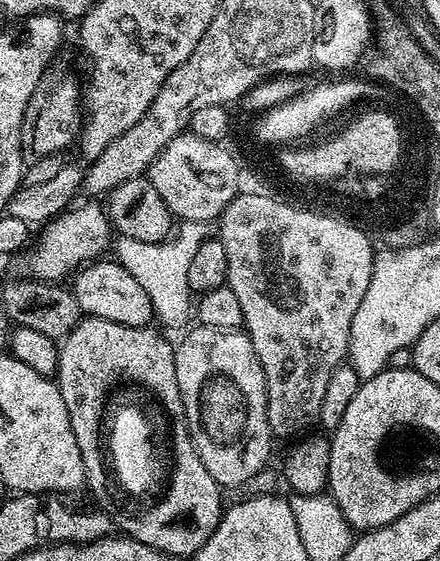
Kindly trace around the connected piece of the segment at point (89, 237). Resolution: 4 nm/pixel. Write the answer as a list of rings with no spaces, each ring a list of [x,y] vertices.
[[[102,204],[100,206],[78,205],[68,208],[42,226],[40,233],[43,234],[40,235],[39,242],[37,237],[34,244],[26,250],[27,269],[31,272],[28,274],[32,278],[40,281],[62,282],[64,280],[62,277],[70,278],[84,265],[102,258],[107,248],[109,250],[112,248],[113,226],[106,208]]]

